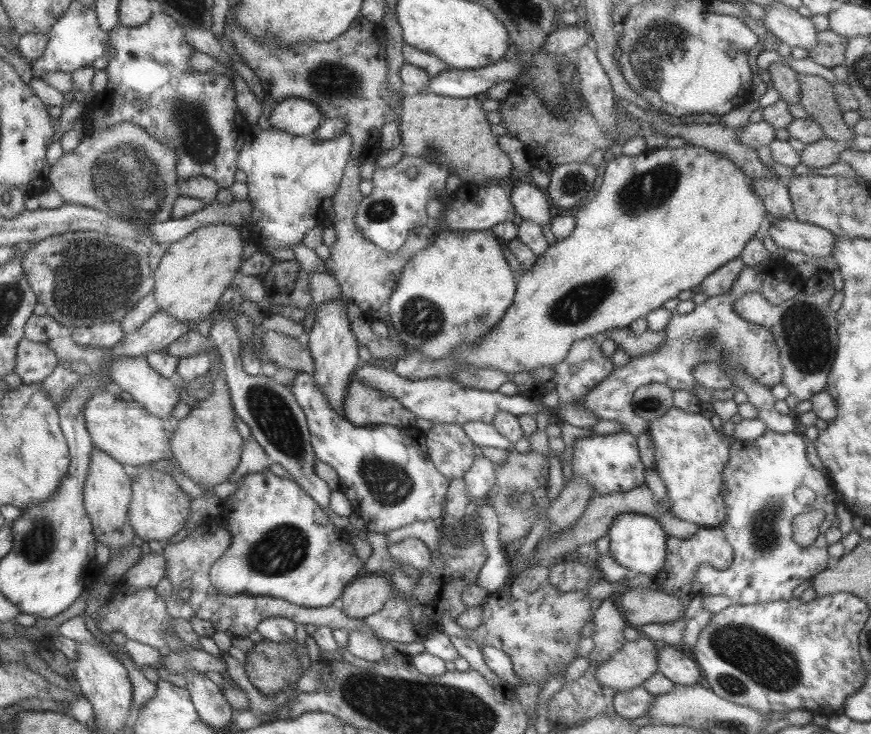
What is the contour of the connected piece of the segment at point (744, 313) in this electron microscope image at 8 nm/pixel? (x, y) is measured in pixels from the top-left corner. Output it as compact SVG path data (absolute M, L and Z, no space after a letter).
M817 274L817 292L795 294L786 301L772 305L759 292L747 292L733 301L733 310L747 322L771 331L777 345L777 356L783 367L781 384L799 400L809 400L826 388L826 377L837 350L837 321L829 309L829 299L835 294L829 274Z

